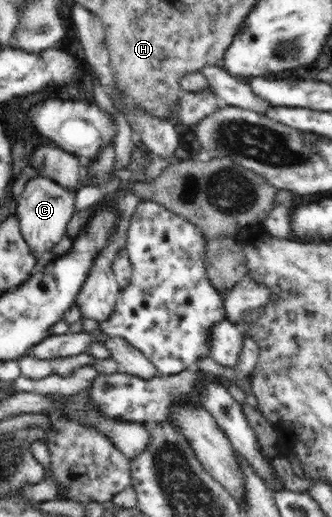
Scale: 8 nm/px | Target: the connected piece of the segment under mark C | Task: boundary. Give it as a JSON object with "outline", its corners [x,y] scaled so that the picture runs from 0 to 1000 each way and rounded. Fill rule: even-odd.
{"outline":[[[114,340],[87,346],[63,379],[51,387],[51,422],[60,449],[102,487],[108,503],[130,503],[139,495],[154,495],[136,511],[157,507],[172,493],[157,491],[154,484],[184,468],[199,456],[202,435],[226,412],[229,368],[202,368],[175,360],[166,350],[148,342]]]}

